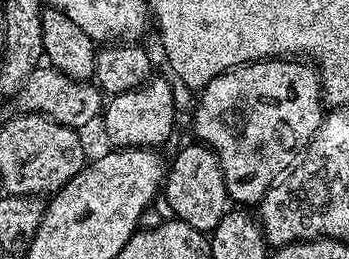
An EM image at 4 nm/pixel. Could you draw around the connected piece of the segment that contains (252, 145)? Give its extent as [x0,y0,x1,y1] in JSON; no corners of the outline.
[195,59,324,207]

